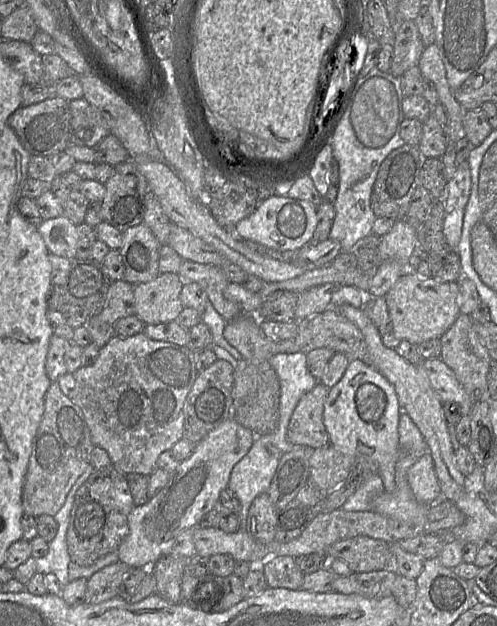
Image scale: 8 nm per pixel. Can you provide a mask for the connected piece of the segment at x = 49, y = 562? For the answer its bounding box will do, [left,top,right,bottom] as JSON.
[36,464,95,586]

